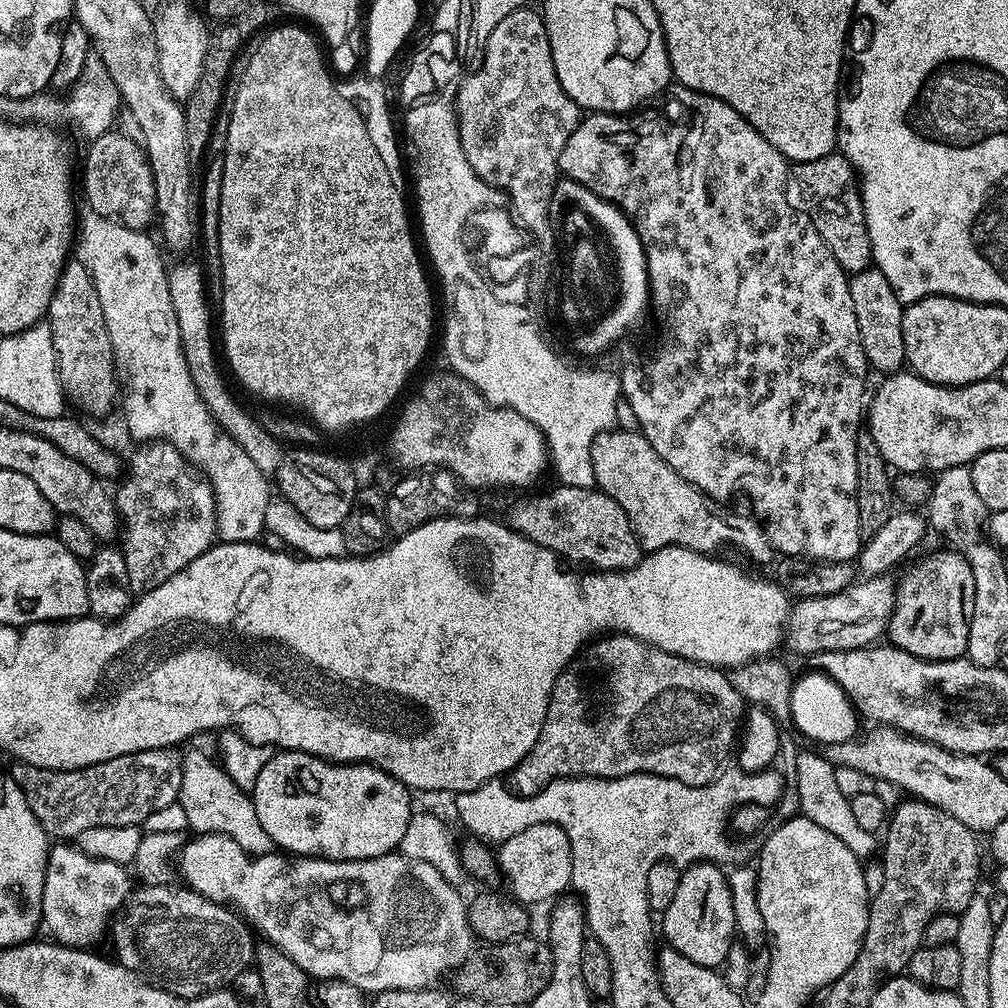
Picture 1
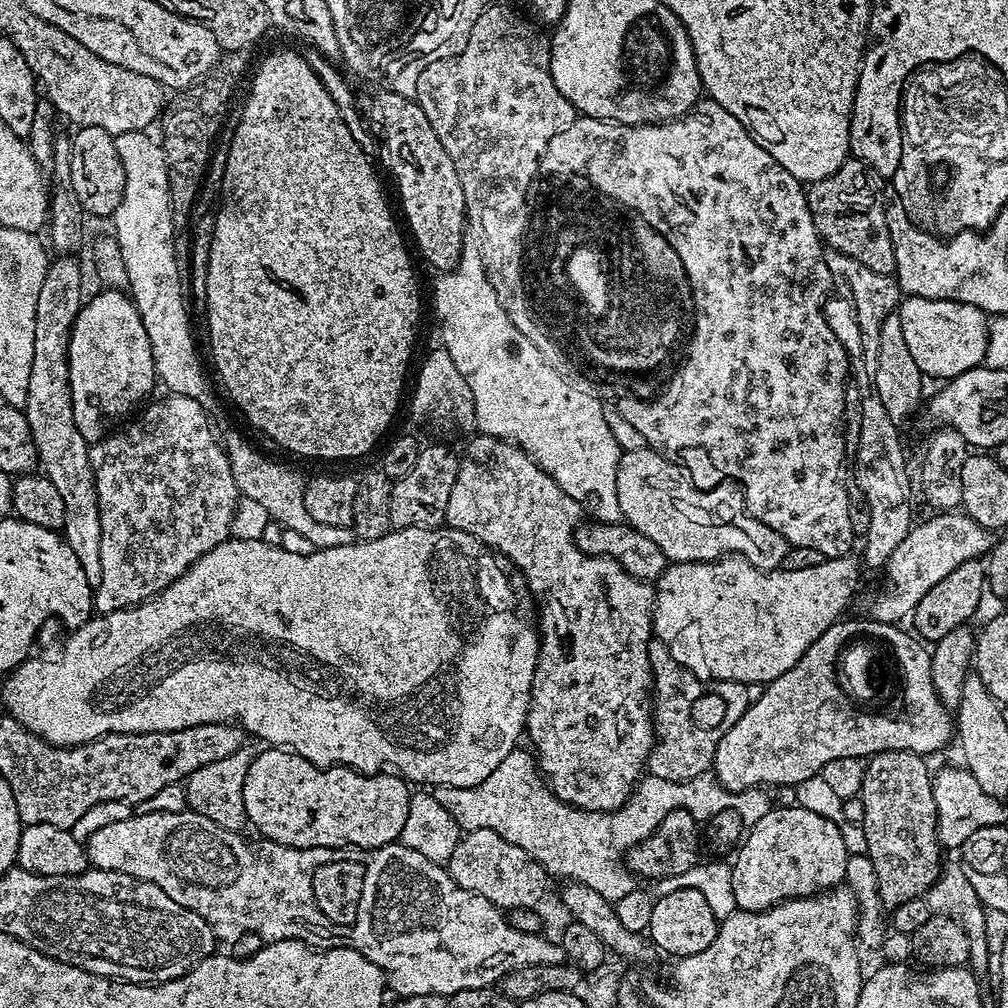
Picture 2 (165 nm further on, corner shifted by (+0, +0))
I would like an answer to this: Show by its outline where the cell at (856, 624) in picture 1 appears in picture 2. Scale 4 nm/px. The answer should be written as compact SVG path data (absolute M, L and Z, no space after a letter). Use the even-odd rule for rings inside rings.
M944 510L939 514L934 514L930 520L913 523L912 528L906 534L906 538L902 538L902 546L898 546L898 550L894 550L894 554L888 559L886 567L883 569L884 585L877 590L872 596L872 601L868 604L867 615L873 620L882 622L883 624L899 625L900 620L908 620L913 615L918 606L918 602L922 602L922 598L926 598L926 594L934 586L938 586L938 582L942 582L942 578L946 578L946 574L950 574L954 570L958 570L958 566L962 566L962 562L967 560L979 560L987 557L992 551L994 545L994 532L986 529L978 524L978 522L965 515L960 510Z

